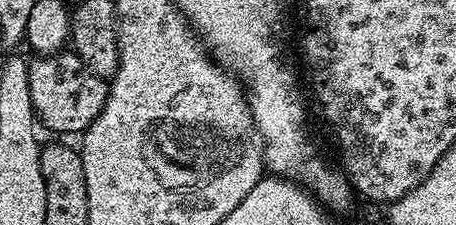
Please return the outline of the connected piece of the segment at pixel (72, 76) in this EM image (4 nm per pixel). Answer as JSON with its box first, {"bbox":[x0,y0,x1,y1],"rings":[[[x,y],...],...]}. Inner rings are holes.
{"bbox":[28,54,109,134],"rings":[[[47,54],[30,65],[28,74],[32,106],[38,119],[55,132],[82,134],[94,123],[107,105],[109,84],[104,77],[95,76],[74,54]]]}

